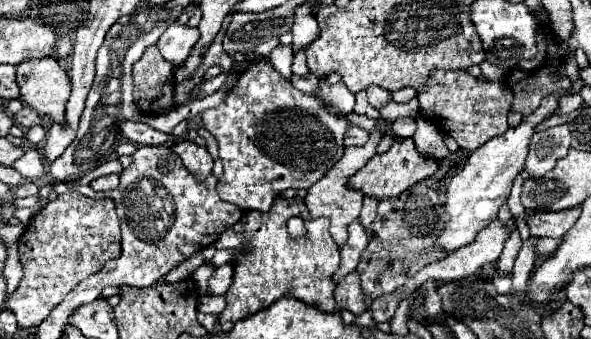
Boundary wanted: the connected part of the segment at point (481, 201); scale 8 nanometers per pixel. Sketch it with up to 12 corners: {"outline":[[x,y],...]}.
{"outline":[[544,98],[520,126],[490,138],[450,180],[448,226],[458,250],[496,220],[524,170],[530,136],[558,106]]}

